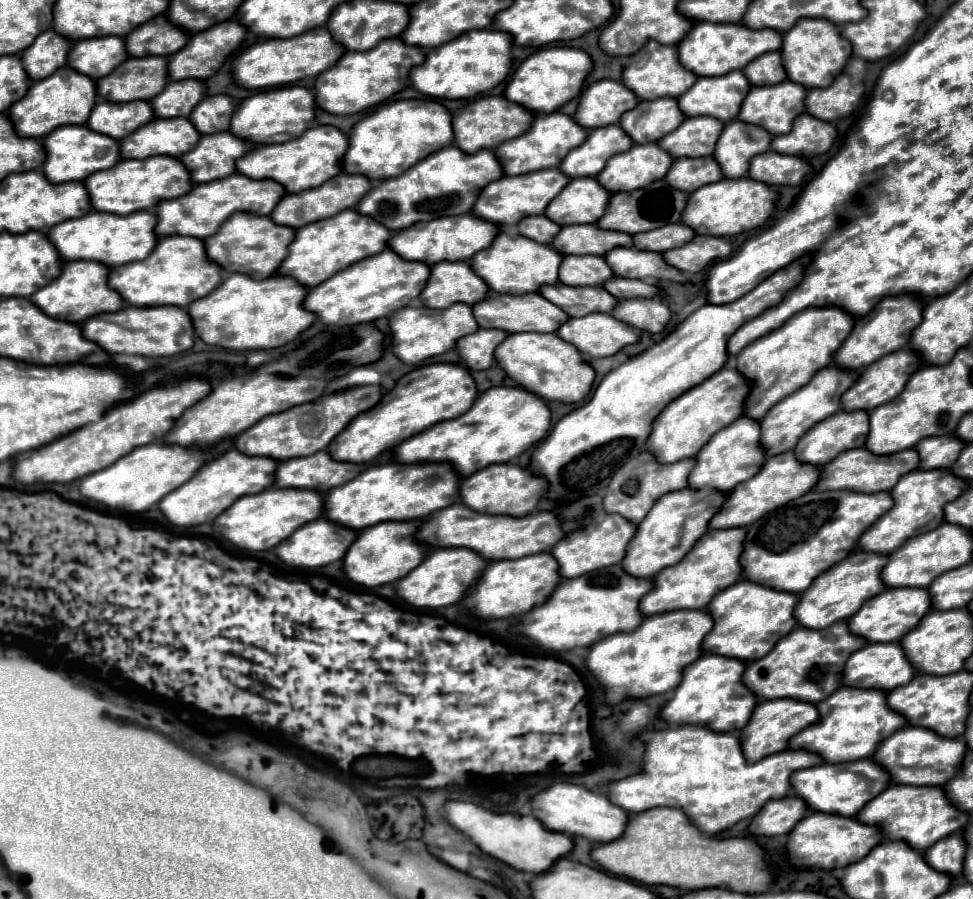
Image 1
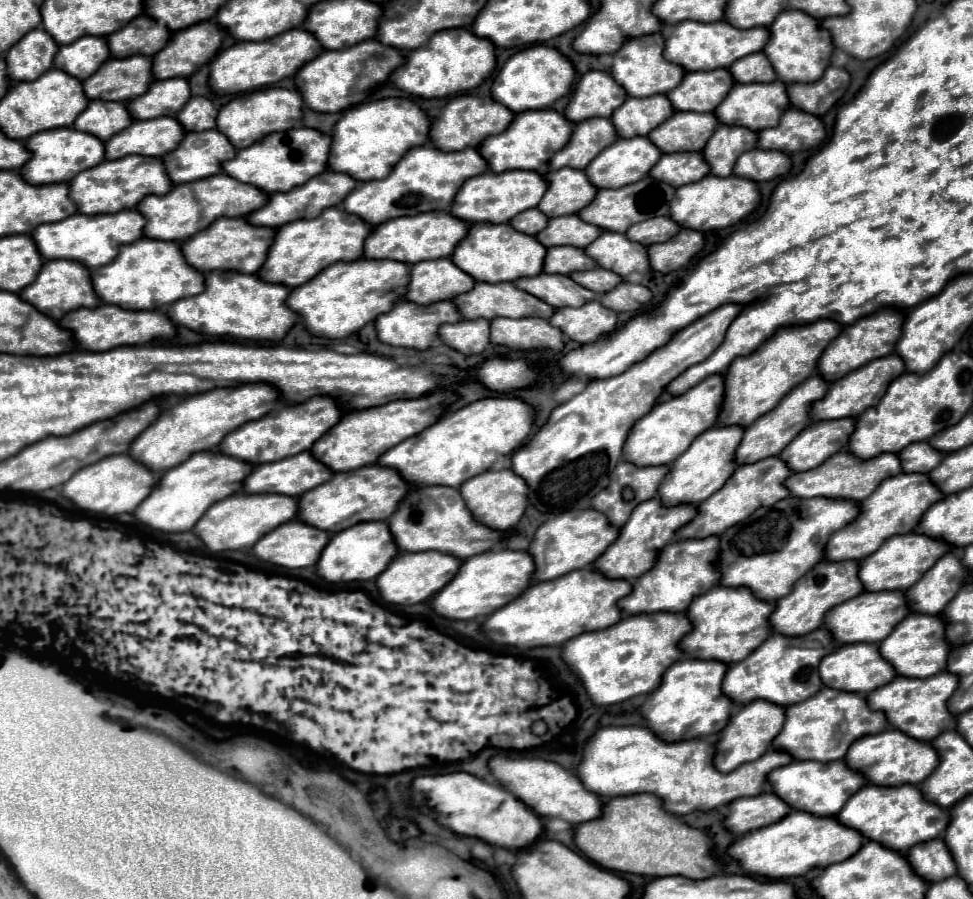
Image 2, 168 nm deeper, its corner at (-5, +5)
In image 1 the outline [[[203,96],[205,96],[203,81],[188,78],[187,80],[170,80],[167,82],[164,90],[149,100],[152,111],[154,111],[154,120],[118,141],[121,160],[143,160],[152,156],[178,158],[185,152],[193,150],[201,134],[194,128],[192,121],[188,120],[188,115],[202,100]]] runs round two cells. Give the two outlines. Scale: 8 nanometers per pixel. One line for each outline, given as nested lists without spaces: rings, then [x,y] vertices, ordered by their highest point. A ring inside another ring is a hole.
[[[194,78],[170,80],[164,90],[149,100],[149,103],[156,118],[187,118],[203,96],[205,96],[203,81]]]
[[[184,117],[156,118],[118,141],[121,160],[148,159],[152,156],[178,158],[190,152],[200,138],[192,121]]]

